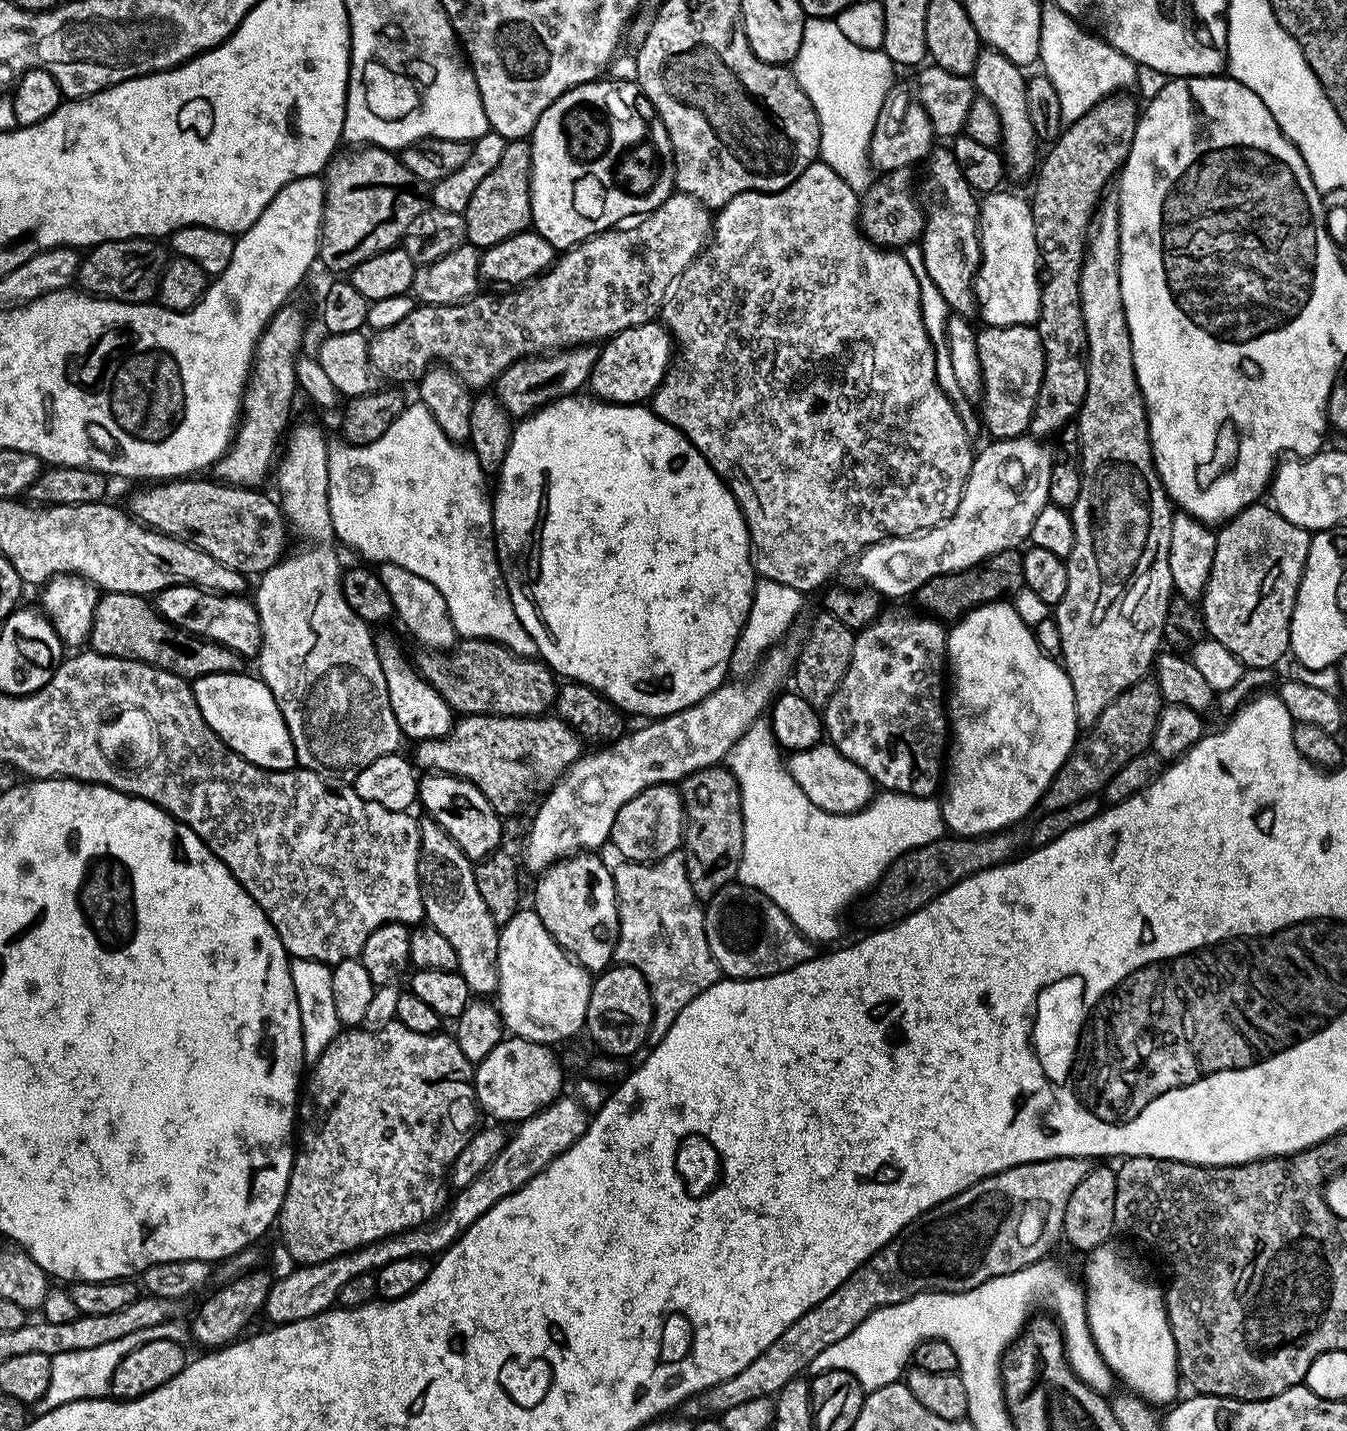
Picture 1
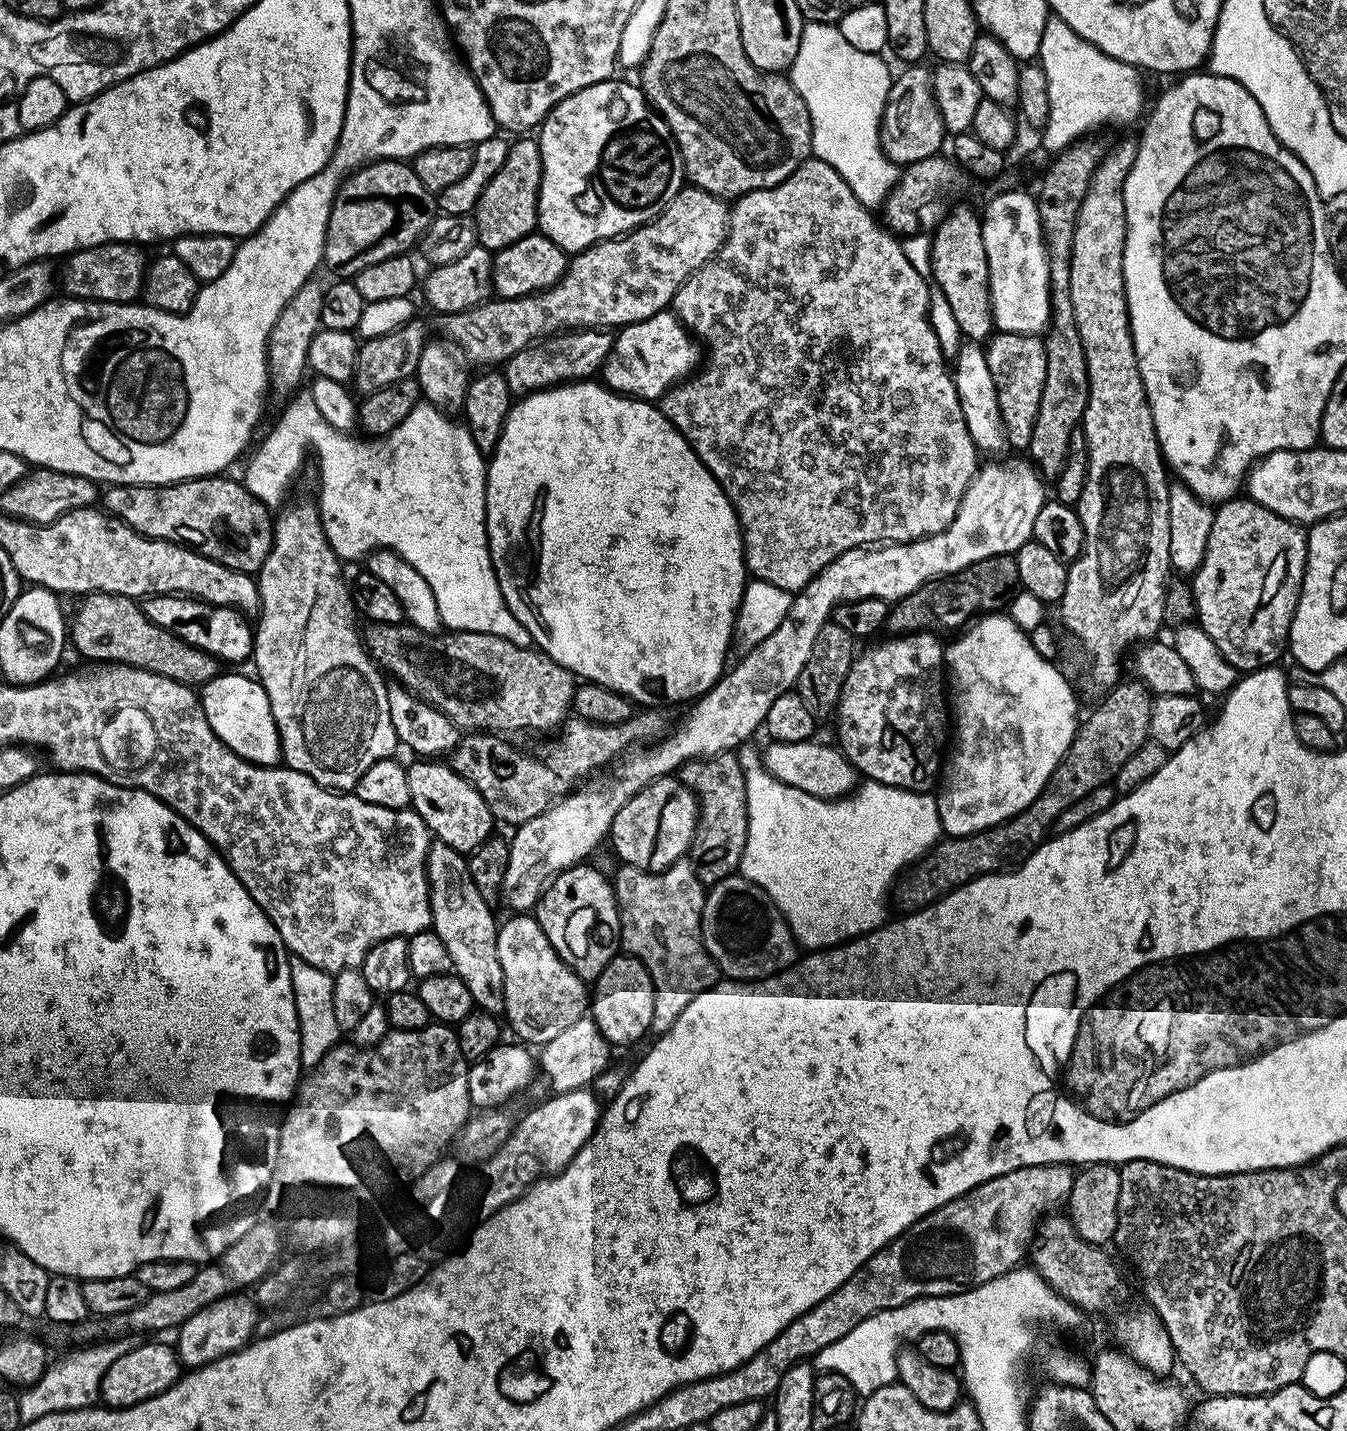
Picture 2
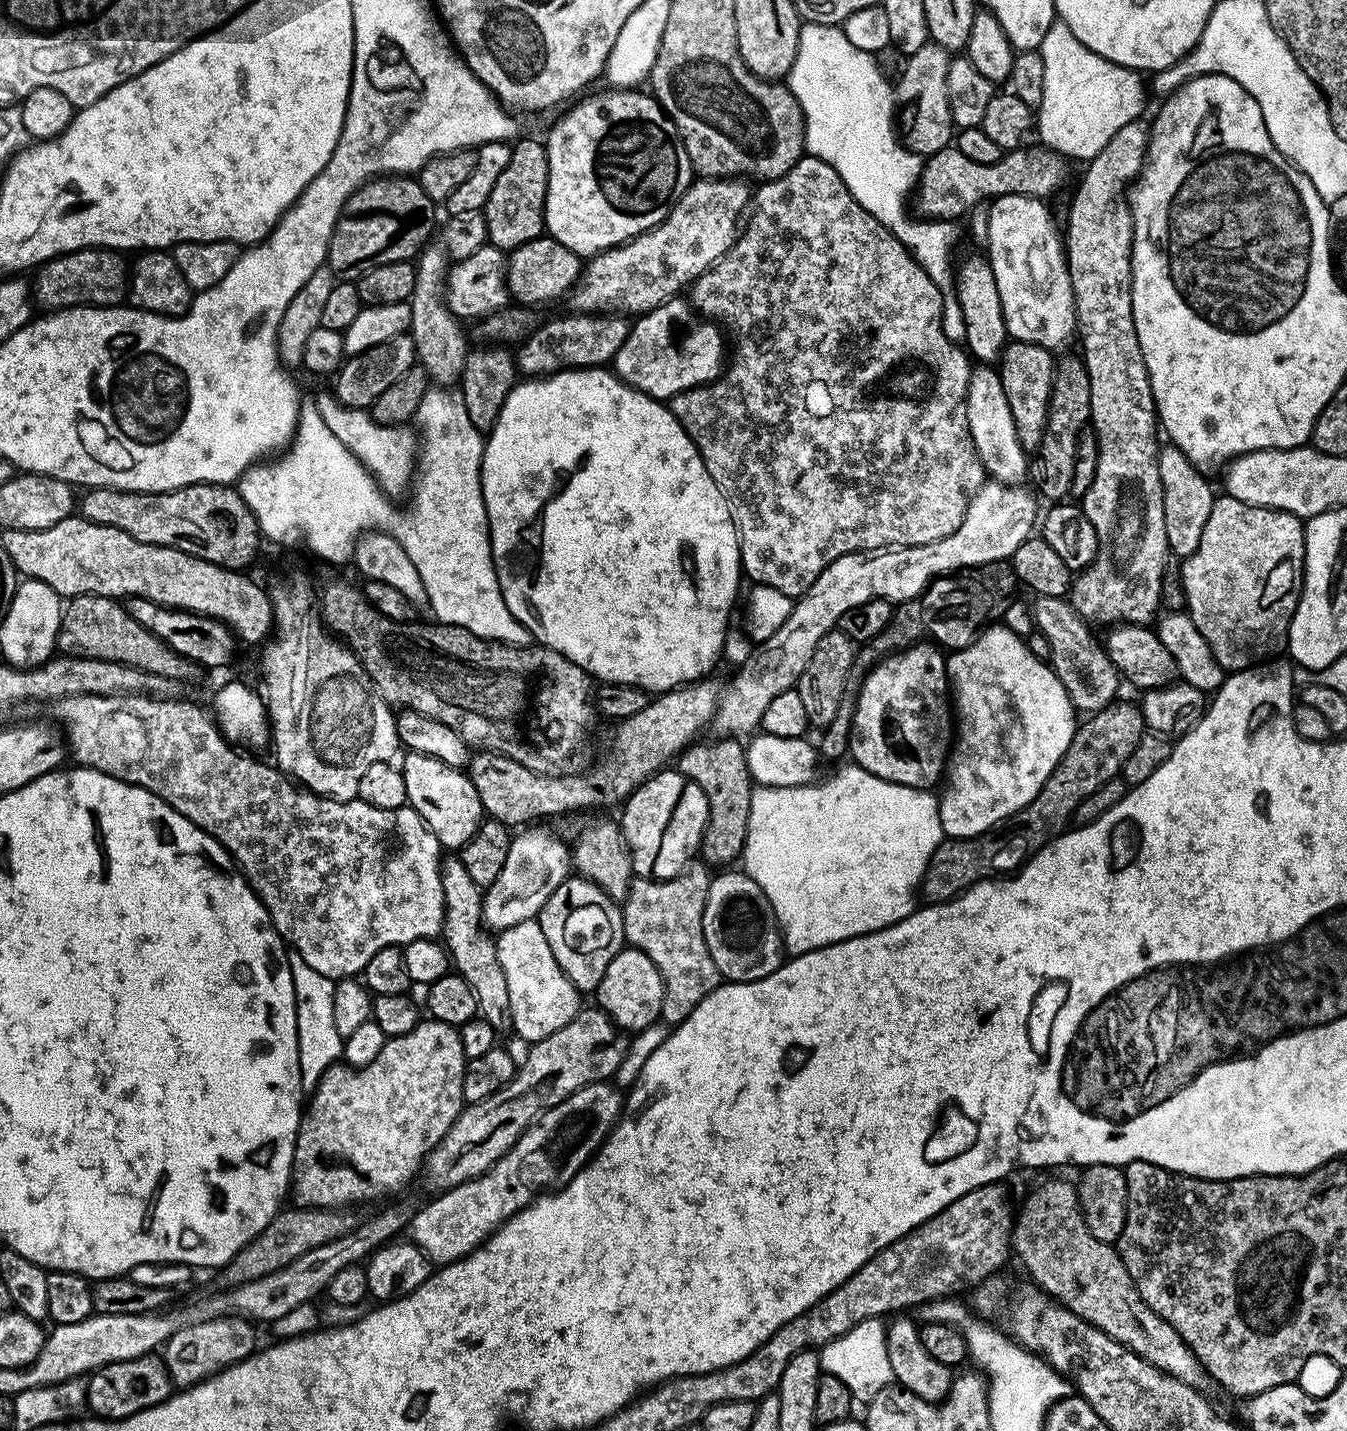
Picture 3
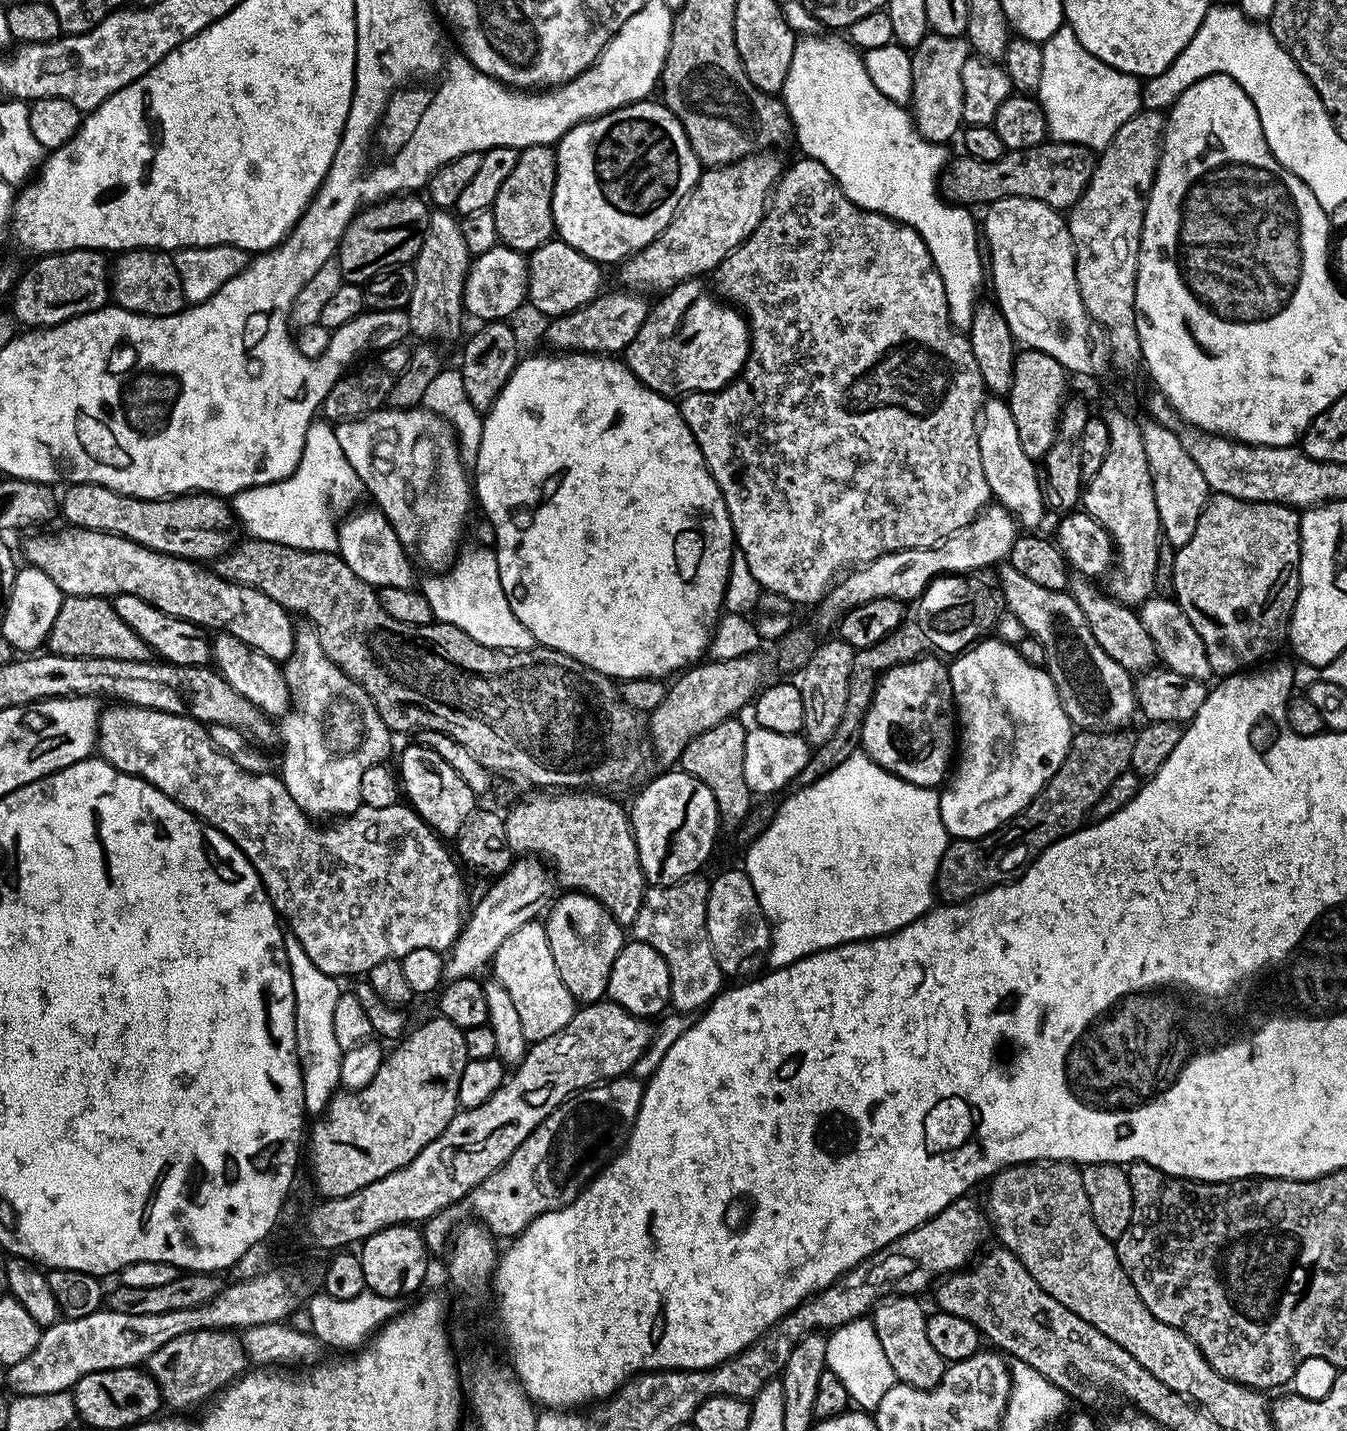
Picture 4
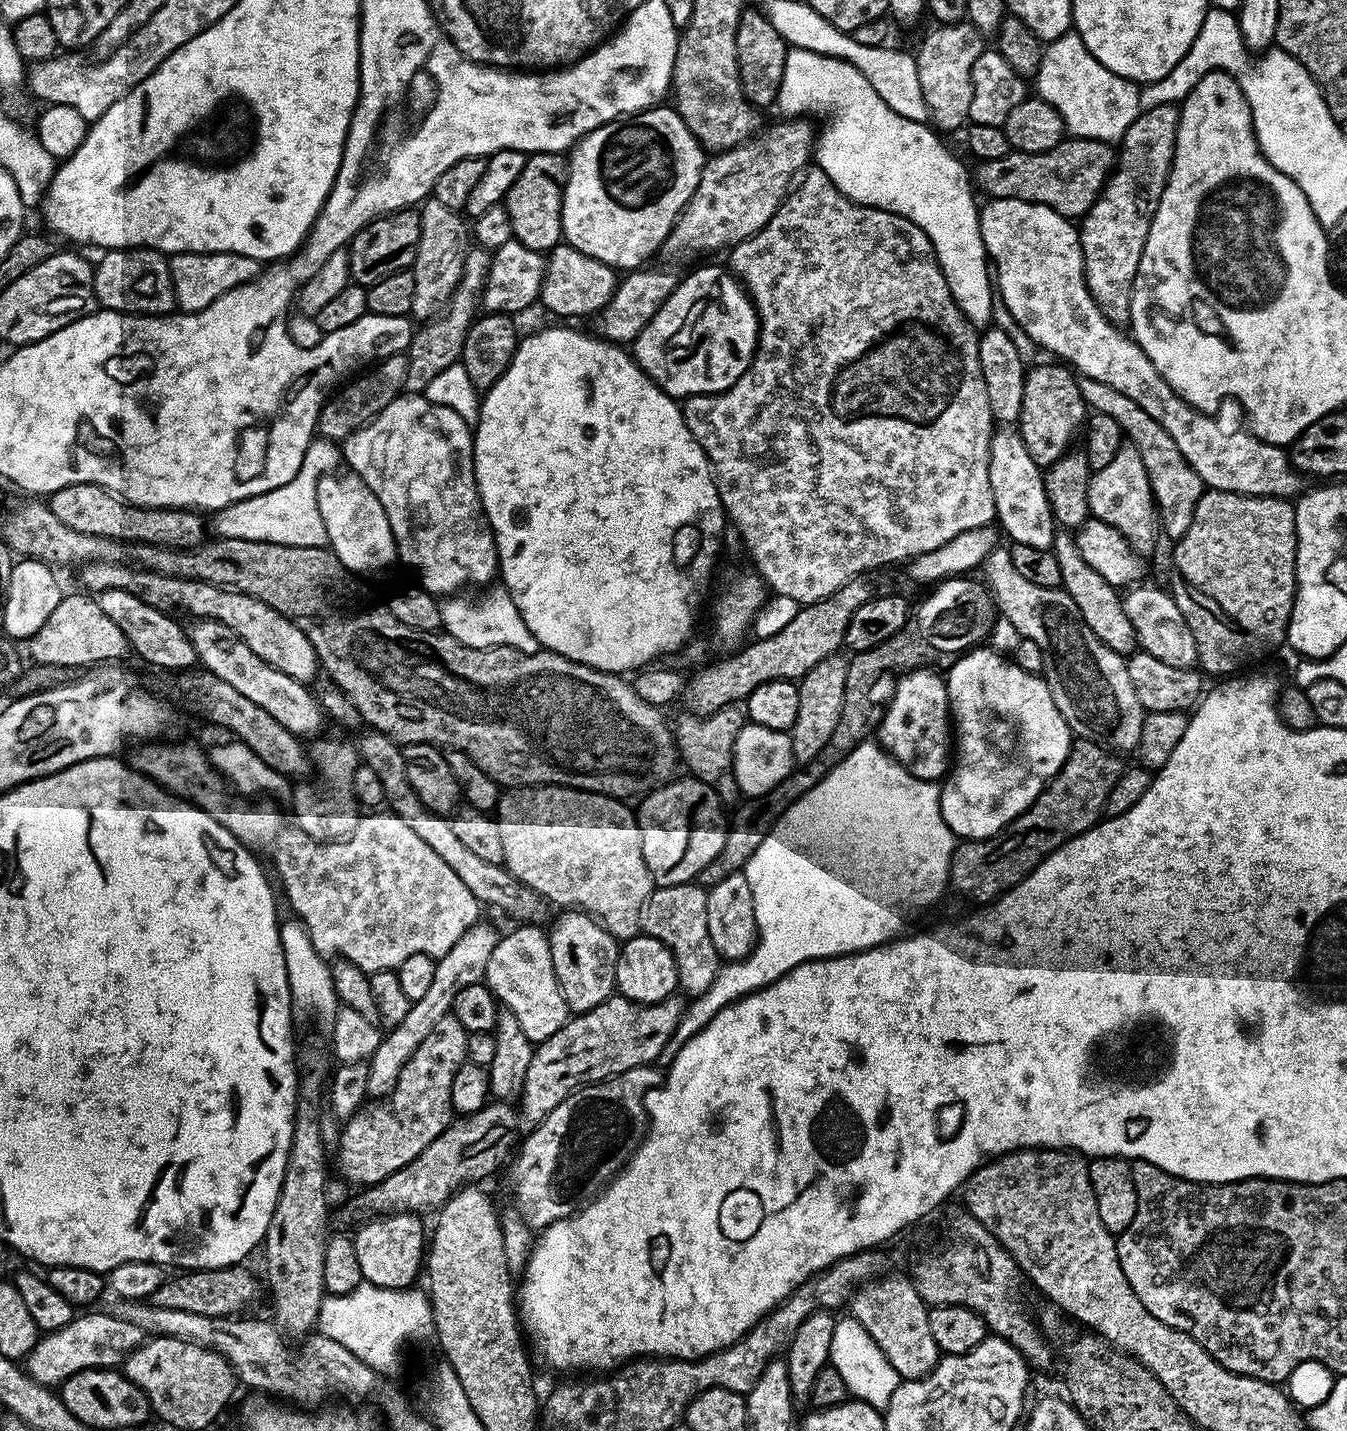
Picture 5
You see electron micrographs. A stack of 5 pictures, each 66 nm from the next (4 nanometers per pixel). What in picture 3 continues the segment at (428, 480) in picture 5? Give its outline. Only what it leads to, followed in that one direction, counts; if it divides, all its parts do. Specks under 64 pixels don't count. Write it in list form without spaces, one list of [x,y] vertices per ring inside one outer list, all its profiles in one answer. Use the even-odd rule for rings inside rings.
[[[331,391],[324,392],[314,400],[318,414],[322,414],[322,422],[330,429],[330,434],[346,446],[366,466],[366,470],[376,480],[376,485],[389,498],[397,498],[409,491],[416,471],[418,459],[418,436],[411,427],[397,426],[391,428],[380,424],[372,417],[371,411],[362,408],[347,408],[337,402]]]

